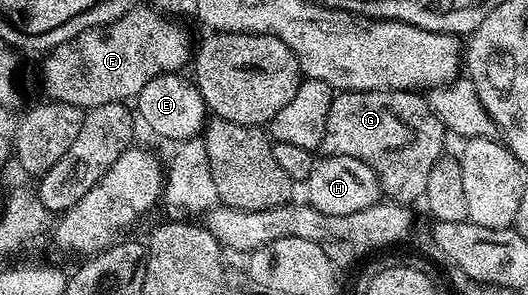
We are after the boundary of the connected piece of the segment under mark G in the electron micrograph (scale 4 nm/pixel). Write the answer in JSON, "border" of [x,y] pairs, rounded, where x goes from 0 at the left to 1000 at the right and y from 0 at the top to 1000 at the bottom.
{"border":[[[655,308],[638,319],[629,342],[629,369],[625,397],[617,417],[617,451],[614,454],[614,481],[610,488],[610,512],[616,529],[638,525],[640,532],[670,532],[678,546],[686,546],[701,566],[720,607],[720,627],[725,658],[737,678],[748,681],[754,692],[780,695],[790,681],[801,678],[807,654],[807,620],[814,614],[814,580],[822,573],[822,559],[843,522],[841,512],[841,458],[845,461],[845,434],[833,414],[824,383],[811,366],[811,339],[801,319],[784,308]]]}

